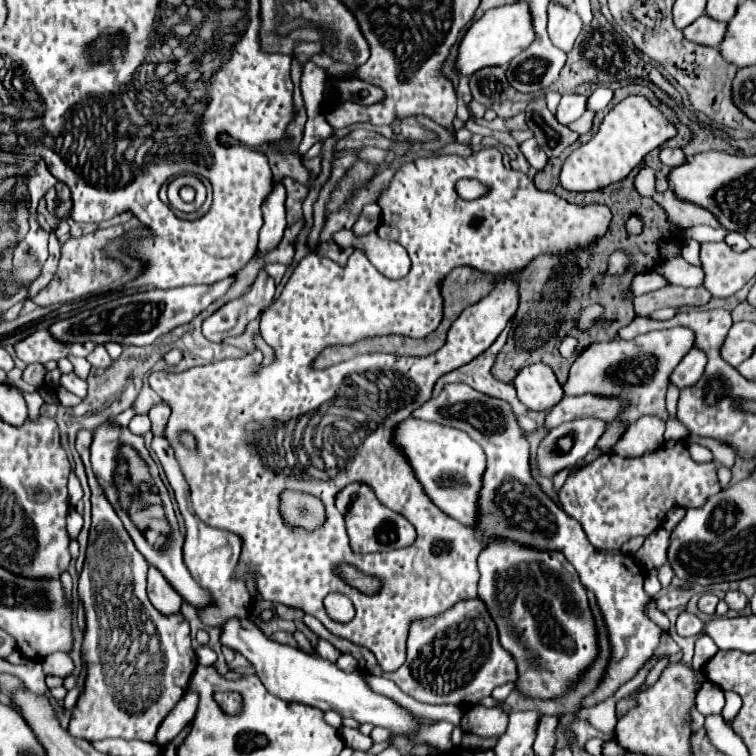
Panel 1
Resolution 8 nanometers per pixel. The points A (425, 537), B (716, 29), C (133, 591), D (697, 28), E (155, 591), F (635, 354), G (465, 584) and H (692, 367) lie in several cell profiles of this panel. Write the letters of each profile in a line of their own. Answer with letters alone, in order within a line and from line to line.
A G
B D
C
E
F
H

